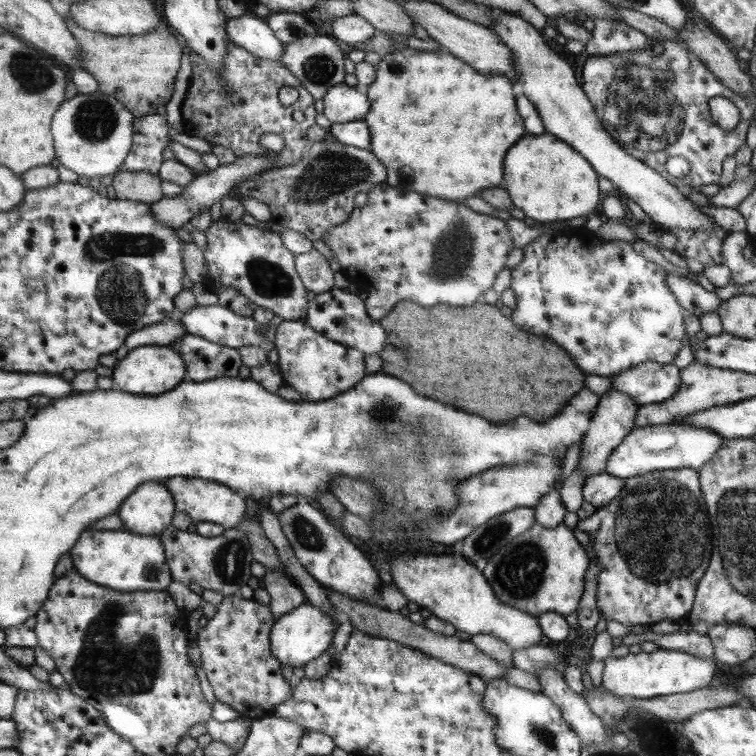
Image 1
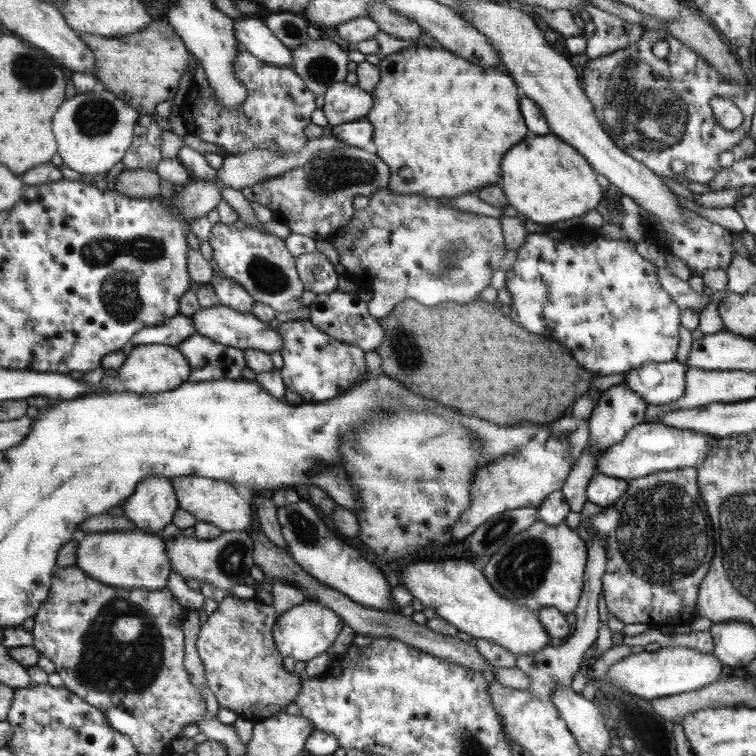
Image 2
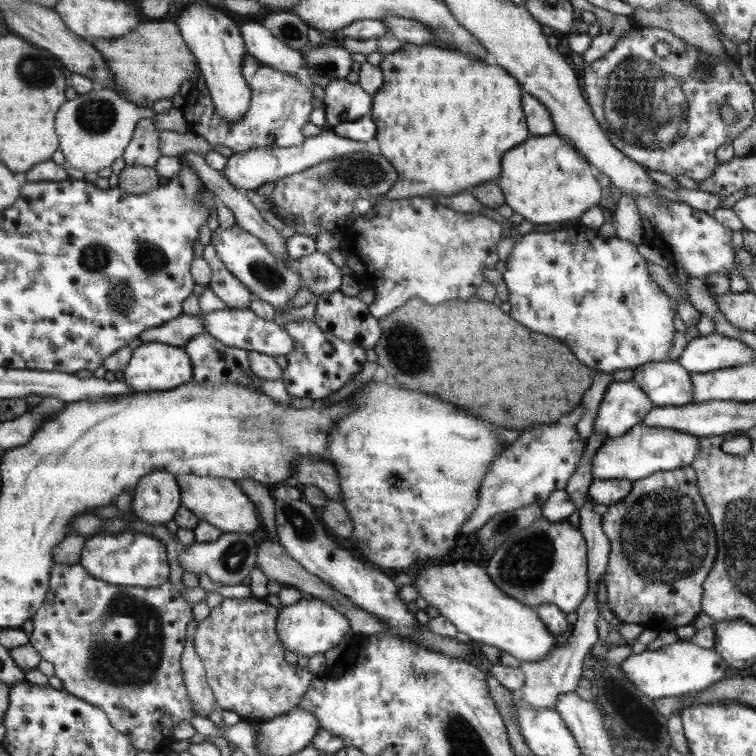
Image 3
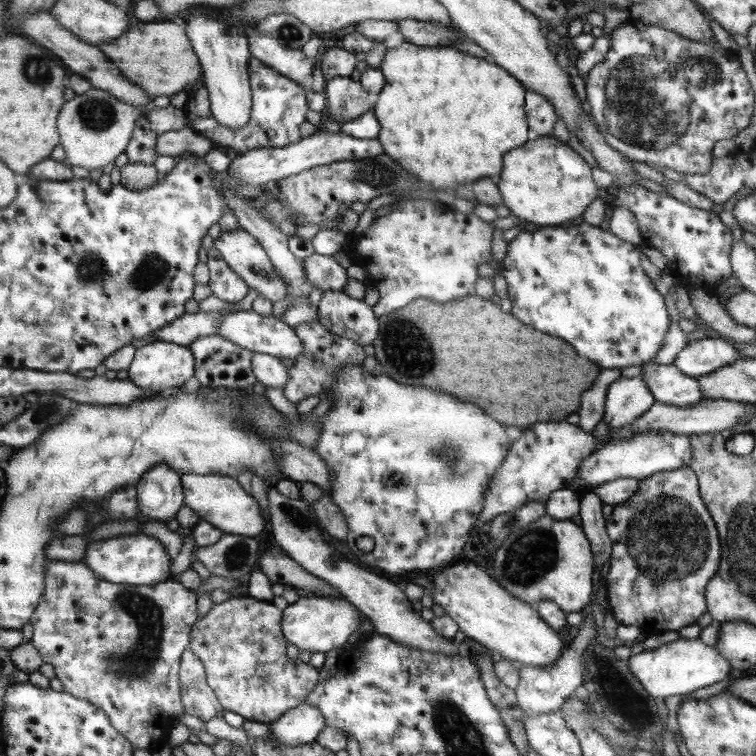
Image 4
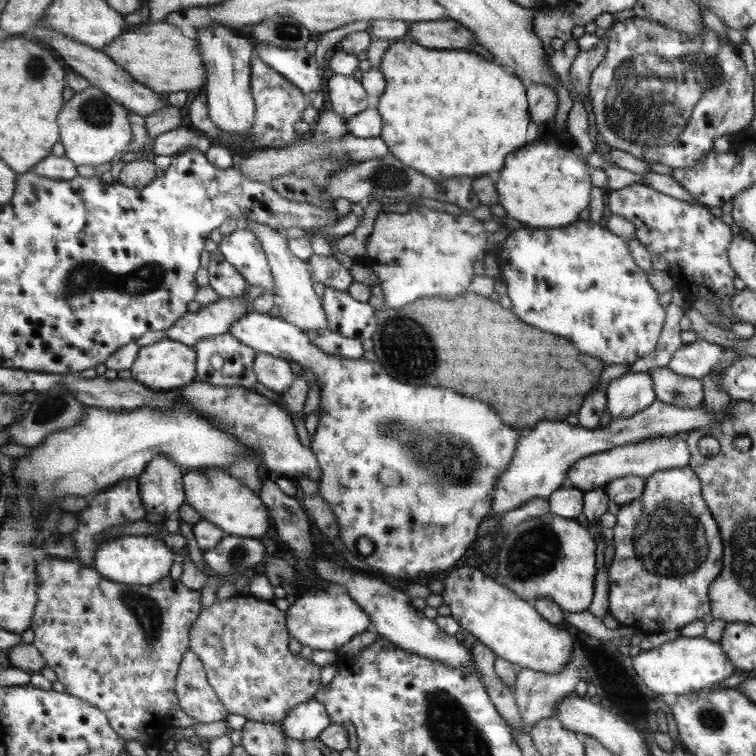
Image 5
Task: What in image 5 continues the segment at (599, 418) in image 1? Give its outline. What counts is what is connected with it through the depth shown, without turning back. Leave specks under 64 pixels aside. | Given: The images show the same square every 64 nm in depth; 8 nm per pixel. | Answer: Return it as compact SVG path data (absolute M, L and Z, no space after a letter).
M647 371L627 372L607 383L606 411L611 419L641 412L655 399L651 375Z

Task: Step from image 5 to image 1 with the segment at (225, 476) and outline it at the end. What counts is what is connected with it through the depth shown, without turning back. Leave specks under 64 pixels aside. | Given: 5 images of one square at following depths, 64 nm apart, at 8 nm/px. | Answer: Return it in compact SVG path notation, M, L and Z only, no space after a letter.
M173 477L164 481L167 490L174 497L175 511L185 513L191 521L212 522L224 529L235 529L245 514L245 502L223 483L201 478Z

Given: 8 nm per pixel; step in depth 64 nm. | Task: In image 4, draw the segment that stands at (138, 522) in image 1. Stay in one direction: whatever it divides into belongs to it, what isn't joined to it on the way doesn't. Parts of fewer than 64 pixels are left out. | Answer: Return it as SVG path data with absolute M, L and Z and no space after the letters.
M157 463L135 484L138 509L155 521L171 520L182 508L183 489L179 475L165 463Z

